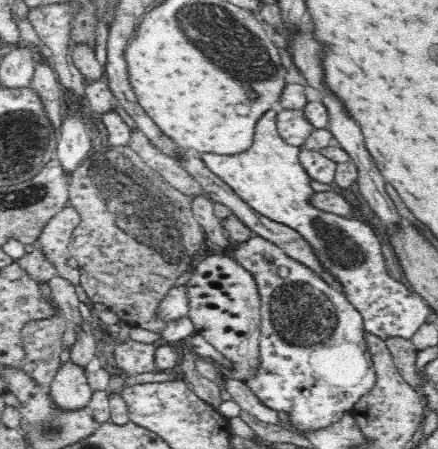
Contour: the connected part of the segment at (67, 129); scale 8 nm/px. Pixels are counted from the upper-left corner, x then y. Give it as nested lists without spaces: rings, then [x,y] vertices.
[[[65,114],[58,134],[56,157],[66,172],[71,174],[81,166],[90,152],[93,133],[81,117]]]

